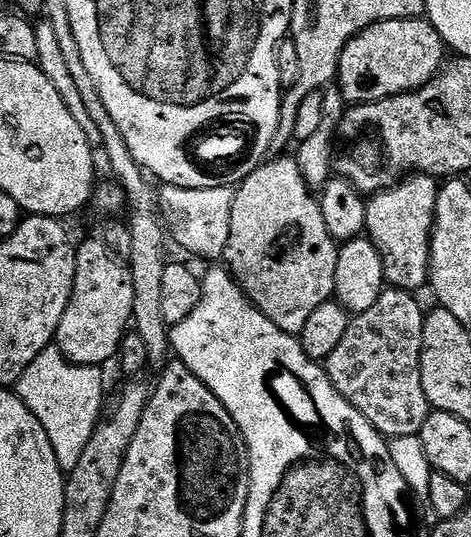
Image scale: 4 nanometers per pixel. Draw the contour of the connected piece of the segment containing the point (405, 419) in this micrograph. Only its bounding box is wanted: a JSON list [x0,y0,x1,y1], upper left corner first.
[322,287,430,439]

